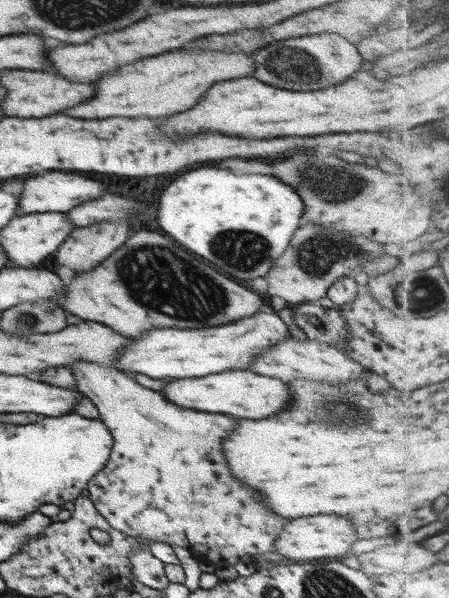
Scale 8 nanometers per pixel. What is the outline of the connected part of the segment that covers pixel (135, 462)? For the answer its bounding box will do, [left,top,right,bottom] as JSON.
[67,361,286,568]

